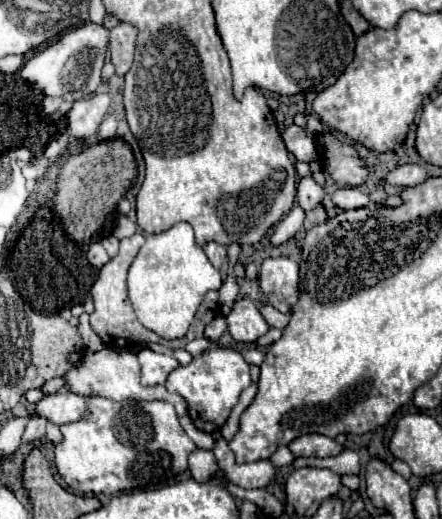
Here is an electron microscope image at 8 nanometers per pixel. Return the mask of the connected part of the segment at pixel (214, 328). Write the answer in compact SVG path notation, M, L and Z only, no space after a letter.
M222 316L214 318L206 328L204 328L204 338L210 342L218 342L218 338L226 332L226 320Z

